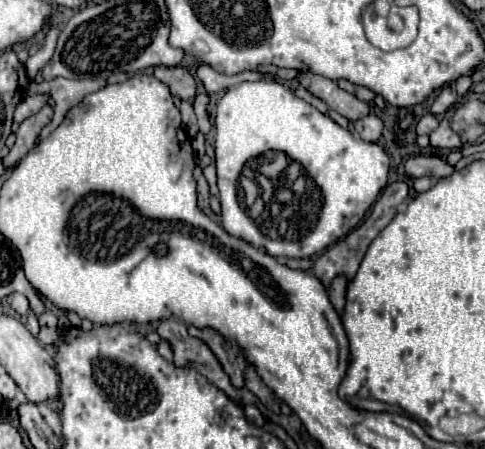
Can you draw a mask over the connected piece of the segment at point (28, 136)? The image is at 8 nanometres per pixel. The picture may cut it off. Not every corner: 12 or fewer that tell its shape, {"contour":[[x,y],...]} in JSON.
{"contour":[[52,108],[20,124],[16,142],[4,158],[14,166],[34,148],[40,130],[52,120]]}

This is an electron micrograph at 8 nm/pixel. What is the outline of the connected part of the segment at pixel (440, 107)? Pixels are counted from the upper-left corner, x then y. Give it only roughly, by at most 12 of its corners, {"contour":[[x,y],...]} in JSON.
{"contour":[[444,86],[430,112],[442,116],[458,102],[456,88]]}

